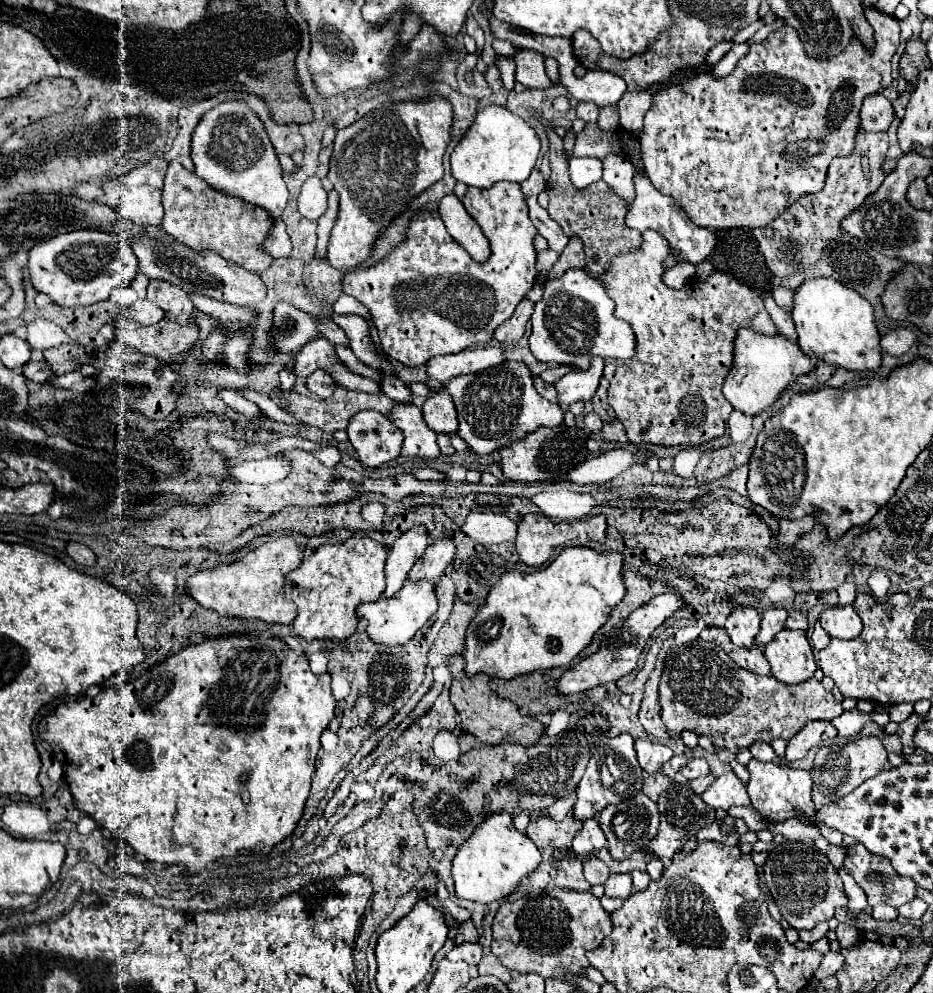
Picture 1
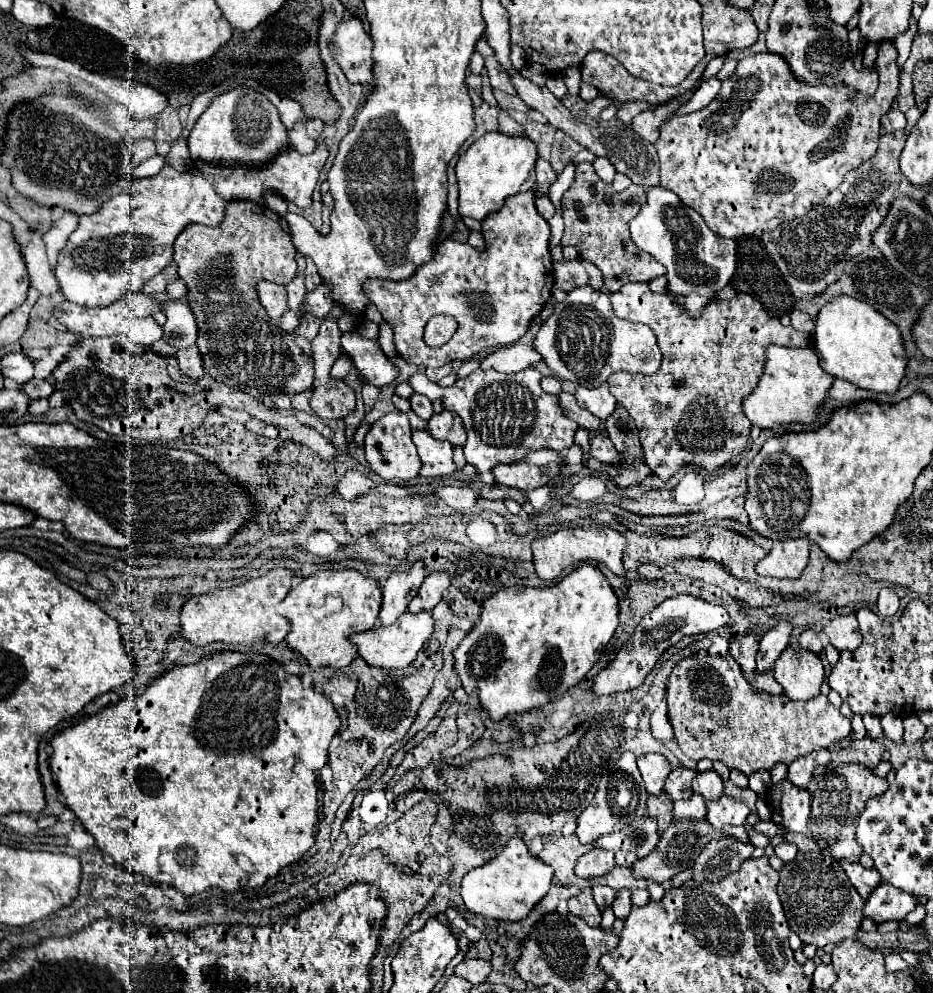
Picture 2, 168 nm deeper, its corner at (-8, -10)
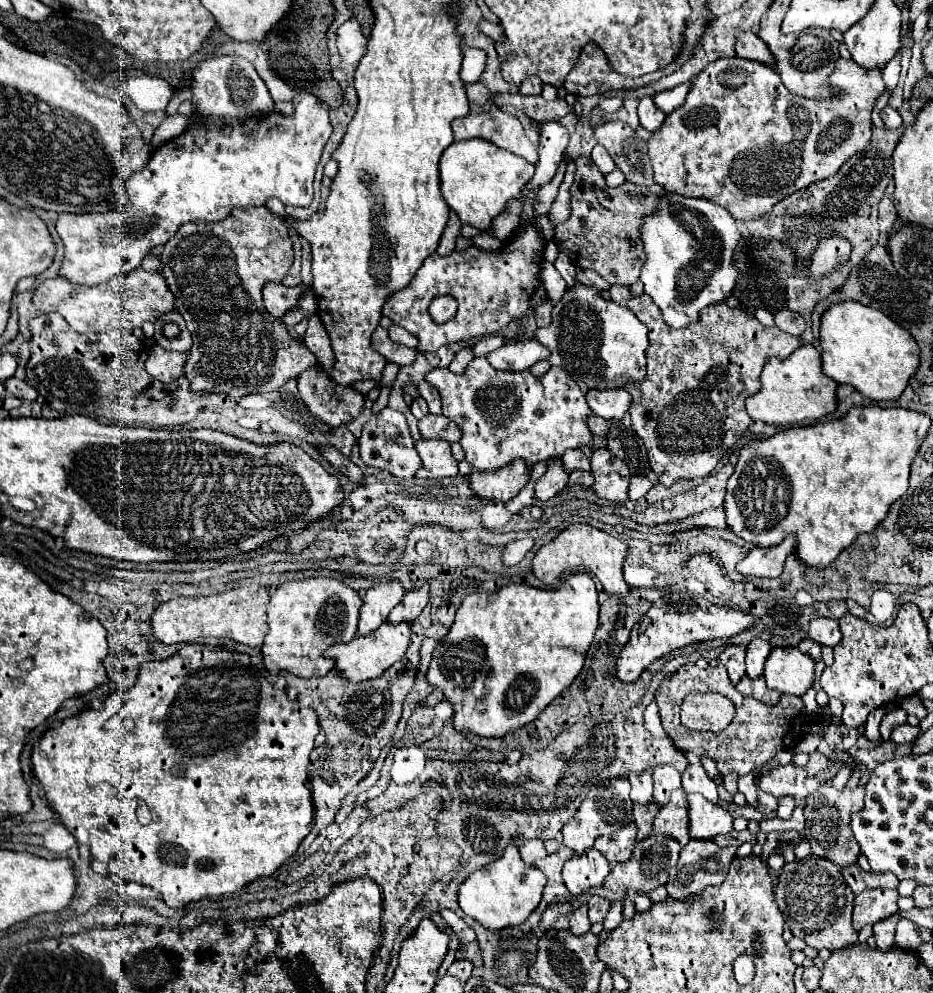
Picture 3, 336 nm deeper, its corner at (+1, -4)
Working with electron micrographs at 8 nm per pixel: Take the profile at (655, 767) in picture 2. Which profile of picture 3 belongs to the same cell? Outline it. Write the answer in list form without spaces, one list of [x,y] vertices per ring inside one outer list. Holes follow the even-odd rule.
[[[646,770],[644,774],[632,774],[630,784],[630,800],[634,804],[648,804],[652,800],[652,770]]]

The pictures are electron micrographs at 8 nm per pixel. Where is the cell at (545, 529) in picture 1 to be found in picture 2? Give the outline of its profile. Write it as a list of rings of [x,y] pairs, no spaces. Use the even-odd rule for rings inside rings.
[[[565,528],[565,530],[557,530],[555,534],[549,536],[537,536],[533,540],[533,564],[535,564],[535,572],[541,580],[555,580],[563,570],[567,570],[569,566],[577,566],[579,562],[601,562],[605,564],[611,572],[615,574],[623,574],[623,558],[625,552],[625,536],[613,528]]]

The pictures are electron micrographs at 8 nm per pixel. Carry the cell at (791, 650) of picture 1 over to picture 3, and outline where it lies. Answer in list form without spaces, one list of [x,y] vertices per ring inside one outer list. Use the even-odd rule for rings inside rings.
[[[774,648],[766,658],[764,678],[772,690],[804,696],[814,682],[814,660],[798,648]]]

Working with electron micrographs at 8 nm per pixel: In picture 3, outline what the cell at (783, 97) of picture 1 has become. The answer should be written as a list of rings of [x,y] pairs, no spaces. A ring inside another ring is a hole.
[[[738,56],[708,64],[692,80],[684,104],[672,110],[662,128],[648,140],[654,180],[672,194],[706,198],[726,208],[736,220],[758,220],[766,216],[772,206],[788,194],[834,176],[840,166],[858,152],[858,142],[870,142],[870,114],[876,100],[884,94],[882,72],[866,72],[866,68],[858,68],[854,60],[838,58],[830,76],[830,86],[836,88],[836,98],[810,100],[792,94],[766,64]]]

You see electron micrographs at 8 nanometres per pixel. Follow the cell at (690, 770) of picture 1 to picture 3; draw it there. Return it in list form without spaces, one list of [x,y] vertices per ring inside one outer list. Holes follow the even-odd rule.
[[[690,764],[682,774],[682,788],[686,792],[700,792],[706,800],[718,804],[718,788],[704,772],[702,764]]]

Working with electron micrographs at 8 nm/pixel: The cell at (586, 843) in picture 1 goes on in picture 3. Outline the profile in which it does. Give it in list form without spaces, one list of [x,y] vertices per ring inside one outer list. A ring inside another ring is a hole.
[[[596,848],[586,850],[582,856],[574,856],[564,864],[562,878],[572,896],[582,896],[594,886],[602,886],[610,874],[608,860],[596,852]]]

